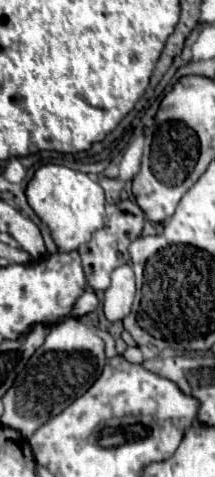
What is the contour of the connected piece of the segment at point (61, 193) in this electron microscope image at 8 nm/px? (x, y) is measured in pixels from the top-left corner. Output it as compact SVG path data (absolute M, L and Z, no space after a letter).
M45 164L29 180L25 196L33 212L41 218L41 222L49 226L51 236L61 252L77 250L81 244L85 244L85 240L89 240L89 236L97 228L103 228L105 214L103 188L83 172L71 170L61 164Z

